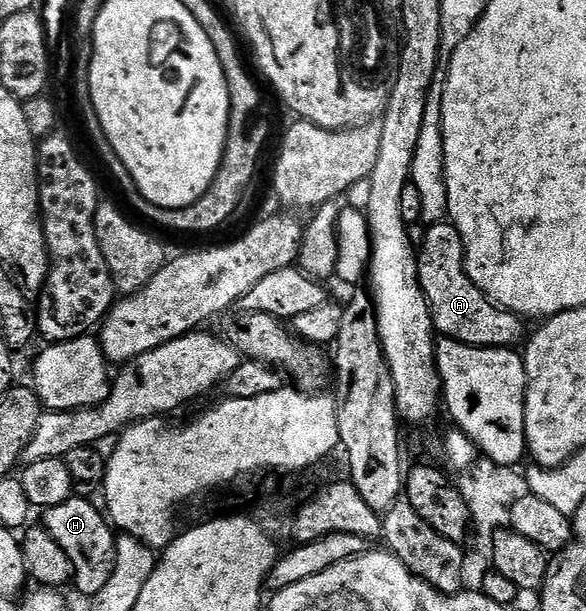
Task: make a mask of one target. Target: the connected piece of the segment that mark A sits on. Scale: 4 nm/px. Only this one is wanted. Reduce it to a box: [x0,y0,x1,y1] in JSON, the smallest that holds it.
[417,223,526,349]

